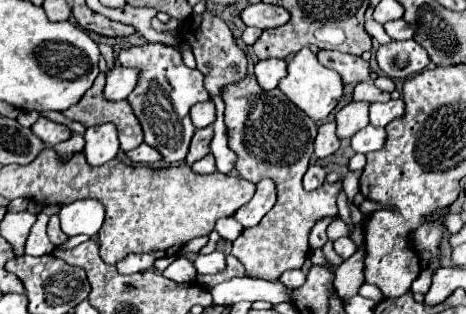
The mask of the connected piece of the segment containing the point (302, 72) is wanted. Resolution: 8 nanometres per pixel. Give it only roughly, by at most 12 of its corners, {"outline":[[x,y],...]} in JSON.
{"outline":[[311,49],[289,61],[279,89],[313,121],[343,97],[343,79]]}

